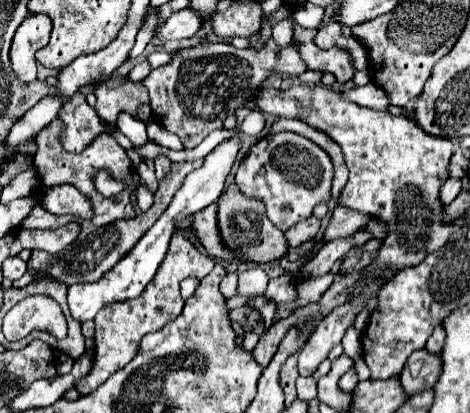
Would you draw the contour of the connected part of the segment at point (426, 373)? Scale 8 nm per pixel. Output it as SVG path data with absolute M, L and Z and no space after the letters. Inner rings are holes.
M418 350L418 352L414 352L410 356L410 362L412 360L424 360L426 364L424 364L424 368L420 370L420 374L416 378L410 374L410 368L408 366L402 370L400 380L402 380L402 386L404 386L404 390L406 390L408 396L432 388L436 384L436 380L440 378L440 374L442 374L440 354L432 354L428 350Z

